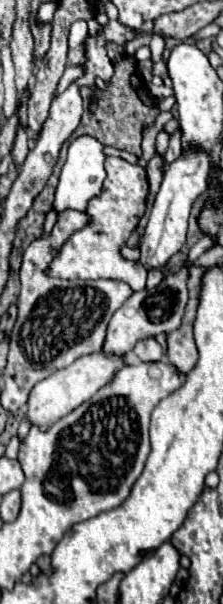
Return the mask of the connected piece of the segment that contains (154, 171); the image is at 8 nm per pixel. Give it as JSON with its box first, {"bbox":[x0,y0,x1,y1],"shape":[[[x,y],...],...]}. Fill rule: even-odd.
{"bbox":[147,156,163,208],"shape":[[[153,156],[153,160],[149,160],[147,164],[147,178],[149,178],[149,196],[147,196],[147,208],[151,208],[153,200],[155,200],[155,194],[159,190],[159,184],[161,184],[161,174],[163,174],[163,158],[161,156]]]}

